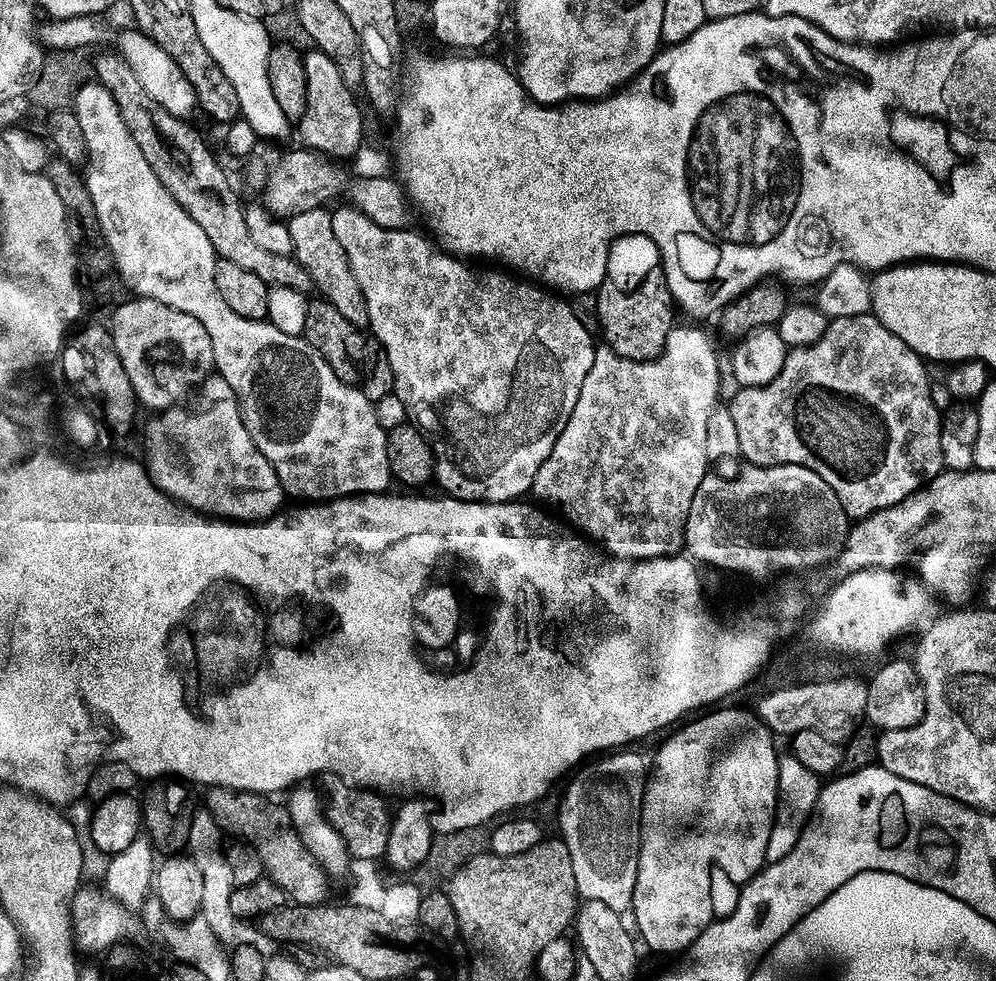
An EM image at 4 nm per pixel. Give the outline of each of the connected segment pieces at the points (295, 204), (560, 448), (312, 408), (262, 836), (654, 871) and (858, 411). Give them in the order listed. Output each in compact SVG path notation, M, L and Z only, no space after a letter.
M296 146L293 152L285 151L281 161L269 172L262 204L277 218L291 218L306 210L331 205L331 200L340 191L341 195L350 184L350 175L343 167L343 163L303 146Z
M673 327L672 333L666 338L666 346L659 356L652 360L631 360L622 358L614 349L607 346L597 347L594 354L594 366L590 366L590 374L586 374L586 382L582 382L582 390L578 394L578 402L574 402L574 410L546 462L538 466L538 472L531 486L536 492L535 499L549 500L562 515L567 523L577 533L583 534L589 541L602 546L609 556L616 556L620 560L653 560L655 556L666 556L673 551L675 544L682 540L682 527L685 524L691 498L699 487L705 475L710 472L710 461L706 454L706 422L710 414L718 407L720 396L720 364L716 361L716 348L712 340L700 328Z
M99 82L91 83L82 86L80 84L75 89L74 99L70 108L76 113L78 125L82 128L82 138L85 140L86 167L88 166L88 169L85 170L84 168L82 172L84 184L94 202L96 221L100 223L99 235L101 237L104 236L105 241L103 240L103 243L106 245L109 254L112 255L115 271L117 273L120 271L122 278L120 280L132 292L133 290L136 291L133 293L137 297L170 304L194 318L198 318L198 322L202 322L202 326L206 326L206 332L210 334L210 340L214 346L215 371L226 382L230 382L234 394L240 401L242 422L246 426L254 446L258 446L258 450L274 466L274 470L280 479L280 485L283 486L285 493L289 497L301 496L301 501L304 502L323 502L325 500L338 500L341 496L362 496L369 492L387 493L389 491L388 484L391 485L393 483L390 462L388 461L388 434L378 420L375 403L366 398L363 387L342 382L338 378L338 374L334 374L334 370L330 370L326 358L322 358L322 354L318 354L318 350L314 350L314 346L310 346L310 342L304 339L303 335L295 336L294 334L283 333L282 330L278 330L277 326L269 323L267 319L251 320L250 318L242 318L242 314L236 314L226 304L226 298L220 293L220 286L216 281L216 261L218 257L214 246L210 246L210 238L206 238L202 226L198 226L198 222L194 222L194 218L190 218L190 214L186 214L186 210L182 210L182 206L178 206L178 202L174 202L174 198L164 189L162 182L158 182L154 170L150 170L150 162L146 162L146 157L142 155L142 150L138 150L138 142L134 142L134 138L130 138L130 130L126 130L126 122L122 122L122 114L118 110L118 102L114 102L114 98L110 98L110 90L106 90Z
M209 787L204 796L203 807L213 816L214 822L224 834L235 838L240 842L250 842L252 847L262 858L267 879L273 880L284 892L289 901L298 904L319 904L325 899L328 892L329 877L323 868L317 864L311 853L306 850L304 843L300 841L299 834L292 827L288 819L288 809L283 803L275 804L275 799L258 792L243 792L237 788Z
M720 706L715 710L705 711L703 714L692 718L697 718L697 720L689 719L687 723L680 726L685 726L685 728L677 727L675 729L677 732L657 750L656 765L653 768L651 765L650 775L646 780L642 822L640 823L640 861L638 862L638 878L634 882L634 898L632 899L630 916L636 919L634 928L642 944L642 939L644 939L645 946L653 948L656 952L683 953L696 941L698 934L702 934L702 930L706 930L706 926L712 923L714 919L714 913L712 913L712 875L715 872L721 872L730 883L736 884L735 886L743 886L748 881L753 880L766 863L766 841L770 839L770 826L774 822L776 795L778 794L778 766L781 761L781 757L776 756L775 742L777 743L777 741L774 739L774 733L762 723L755 711L743 712L740 708L724 707Z
M865 314L856 317L838 317L829 319L826 326L826 334L818 338L810 346L791 349L786 354L786 362L782 362L782 370L770 381L762 386L750 386L749 388L737 387L732 401L727 405L730 410L730 418L734 418L734 427L738 434L738 446L740 456L749 464L758 467L774 466L775 464L794 463L798 466L806 466L814 470L819 478L822 478L831 490L837 494L849 521L865 520L870 514L878 510L886 510L898 502L902 502L908 496L914 495L919 488L924 487L929 480L939 476L944 466L941 445L939 442L939 430L941 413L930 400L930 375L926 369L925 361L913 348L906 346L902 338L898 338L877 316Z

